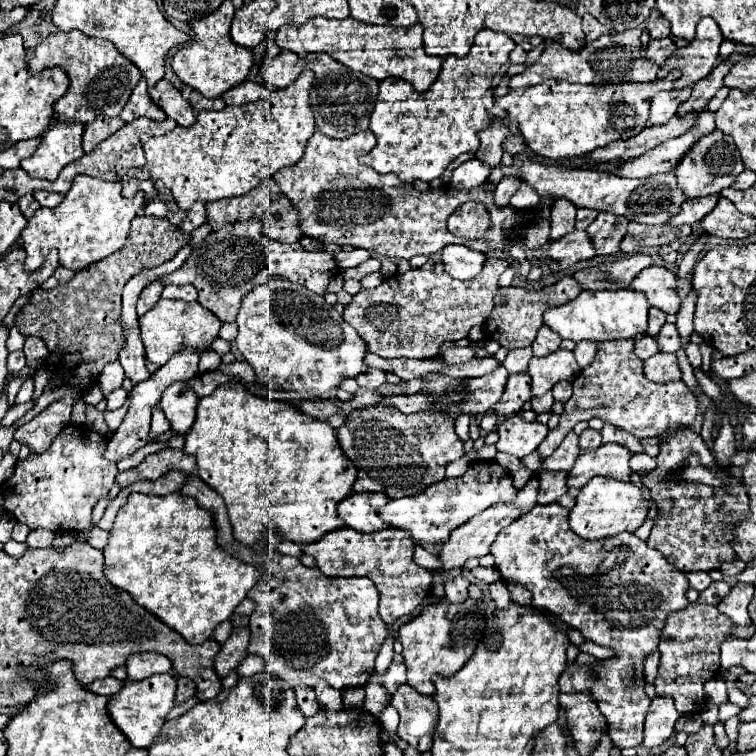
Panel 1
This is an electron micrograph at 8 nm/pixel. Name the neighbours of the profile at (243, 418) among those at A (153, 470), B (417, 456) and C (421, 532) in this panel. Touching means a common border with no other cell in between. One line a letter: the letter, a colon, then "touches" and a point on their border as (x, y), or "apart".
A: touches (193, 457)
B: touches (347, 458)
C: apart

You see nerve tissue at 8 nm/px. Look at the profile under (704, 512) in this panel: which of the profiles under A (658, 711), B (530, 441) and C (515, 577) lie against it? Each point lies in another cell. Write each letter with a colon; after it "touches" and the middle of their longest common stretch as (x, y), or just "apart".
A: apart
B: apart
C: touches (664, 557)

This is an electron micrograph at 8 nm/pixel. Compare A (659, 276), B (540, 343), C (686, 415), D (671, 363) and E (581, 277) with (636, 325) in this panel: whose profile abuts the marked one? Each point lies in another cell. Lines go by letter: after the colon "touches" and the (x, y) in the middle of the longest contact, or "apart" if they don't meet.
A: touches (643, 295)
B: touches (553, 331)
C: touches (615, 339)
D: apart
E: touches (605, 289)

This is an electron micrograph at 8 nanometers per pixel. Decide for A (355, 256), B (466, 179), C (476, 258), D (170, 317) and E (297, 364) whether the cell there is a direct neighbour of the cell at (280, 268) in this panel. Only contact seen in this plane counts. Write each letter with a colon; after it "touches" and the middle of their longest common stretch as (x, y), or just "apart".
A: touches (337, 262)
B: apart
C: apart
D: touches (210, 311)
E: touches (268, 281)

